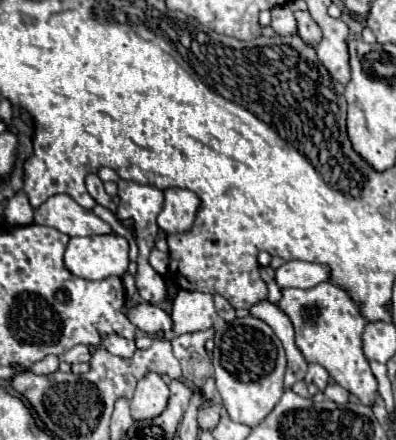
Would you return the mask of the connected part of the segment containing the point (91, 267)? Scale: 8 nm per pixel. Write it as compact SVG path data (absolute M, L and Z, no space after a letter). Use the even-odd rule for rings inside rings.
M120 235L72 237L64 265L72 275L88 281L122 277L128 271L128 241Z

